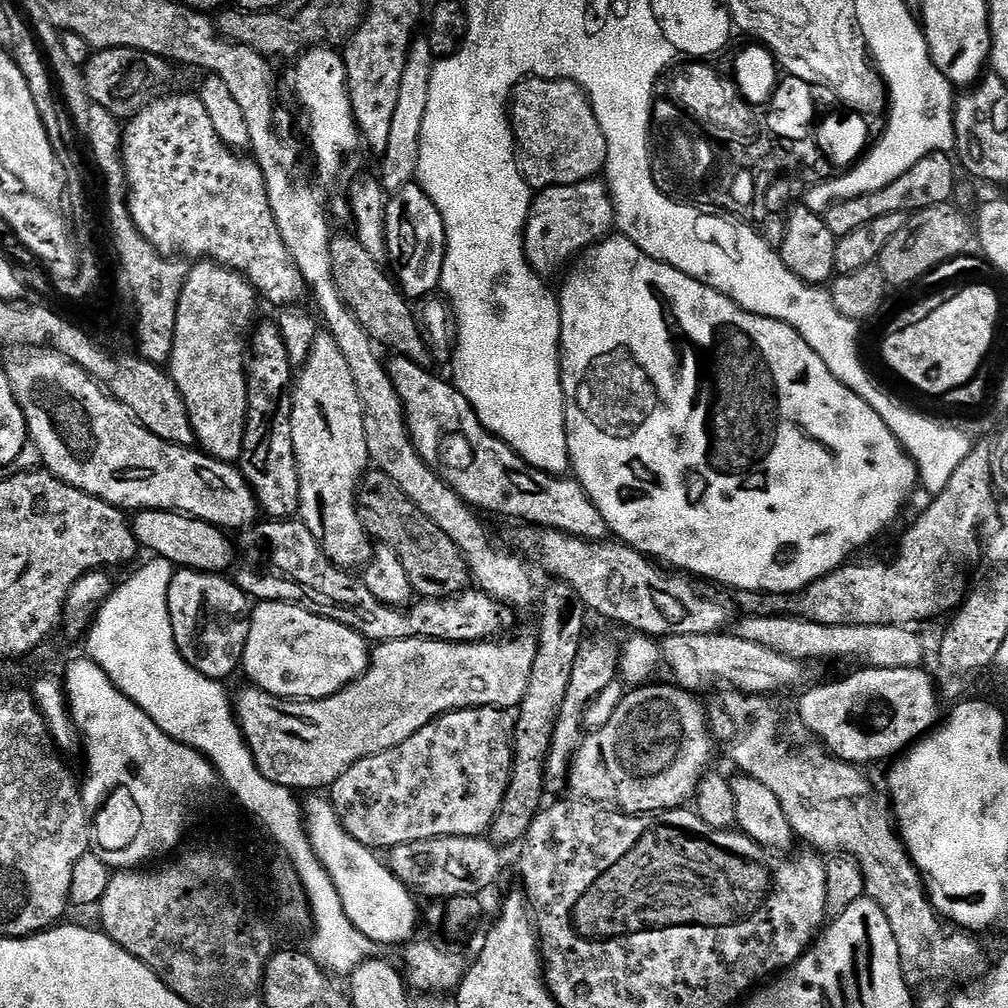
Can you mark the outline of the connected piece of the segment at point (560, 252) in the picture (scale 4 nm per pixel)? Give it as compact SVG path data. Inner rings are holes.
M603 179L583 180L570 186L542 188L535 193L528 221L524 227L524 253L541 278L549 278L560 267L598 243L613 231L616 211L612 205L612 193Z

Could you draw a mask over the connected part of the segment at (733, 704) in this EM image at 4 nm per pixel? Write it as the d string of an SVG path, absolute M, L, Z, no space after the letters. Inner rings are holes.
M728 690L713 708L710 708L710 731L717 741L728 744L724 752L737 764L739 771L745 776L752 776L762 786L774 790L778 802L782 802L782 811L790 821L793 837L805 840L820 854L847 854L855 856L864 875L864 891L867 899L874 901L886 914L886 922L890 922L890 931L894 934L894 942L898 942L898 958L900 973L910 986L928 984L931 980L968 980L979 982L990 971L990 960L984 953L973 933L951 924L943 919L932 901L928 899L928 889L924 886L924 878L912 861L912 855L900 839L889 813L876 808L876 800L872 797L872 784L863 776L861 769L855 764L847 764L832 755L823 744L811 742L801 748L791 748L784 741L784 732L780 729L780 712L771 704L771 699L760 694L745 694Z

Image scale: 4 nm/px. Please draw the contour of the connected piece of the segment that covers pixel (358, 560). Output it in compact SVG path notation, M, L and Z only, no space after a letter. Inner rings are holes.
M326 330L317 331L314 346L306 362L299 365L295 373L290 389L290 415L294 458L298 466L299 519L303 520L310 534L314 534L322 551L339 568L359 569L367 564L374 547L373 541L364 531L356 509L356 490L360 487L364 473L370 468L366 450L364 411L362 398L358 398L358 386L354 386L354 377L350 374L350 365L346 362L342 350L338 350L338 342L334 342L334 338Z

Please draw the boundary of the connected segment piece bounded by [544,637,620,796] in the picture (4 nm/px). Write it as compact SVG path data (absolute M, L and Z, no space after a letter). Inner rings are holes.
M586 638L580 644L578 656L575 658L574 669L571 671L566 696L562 702L562 710L555 722L554 734L551 738L551 749L548 752L547 764L544 767L545 791L553 796L559 795L567 787L568 769L580 741L584 737L583 714L591 702L600 697L603 691L611 689L614 678L619 675L618 642L604 638Z

